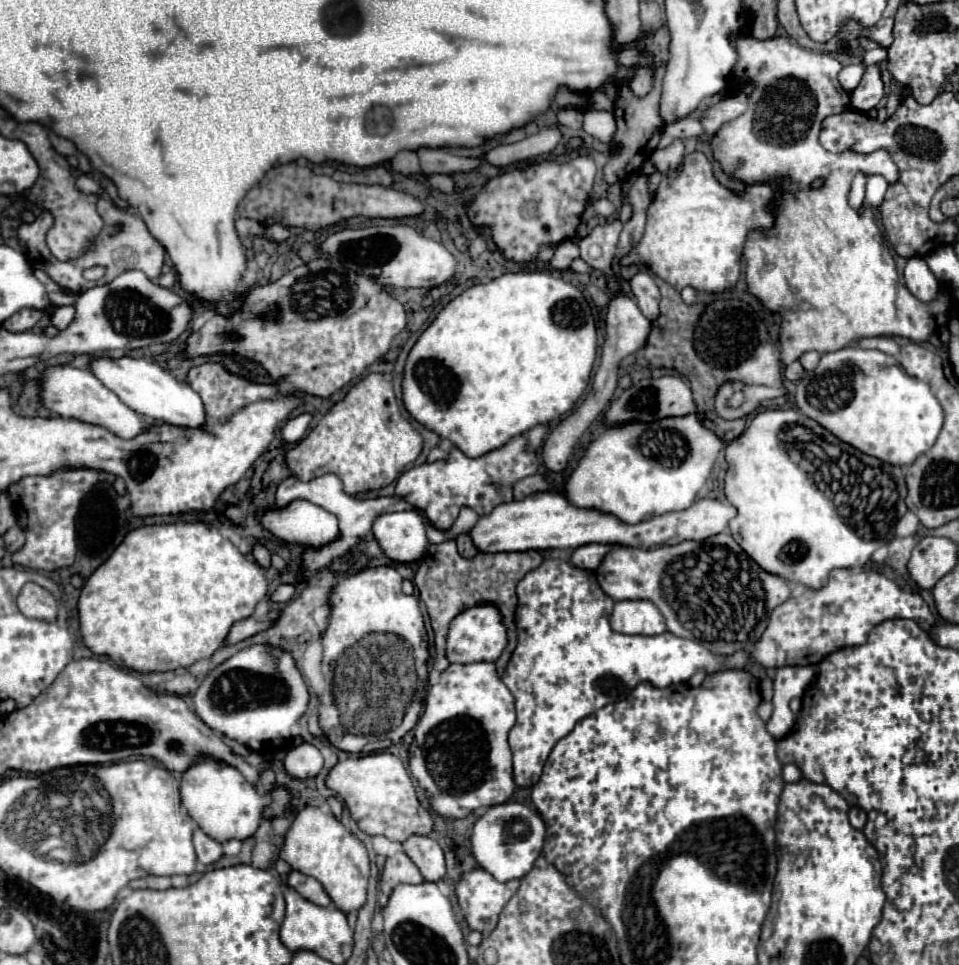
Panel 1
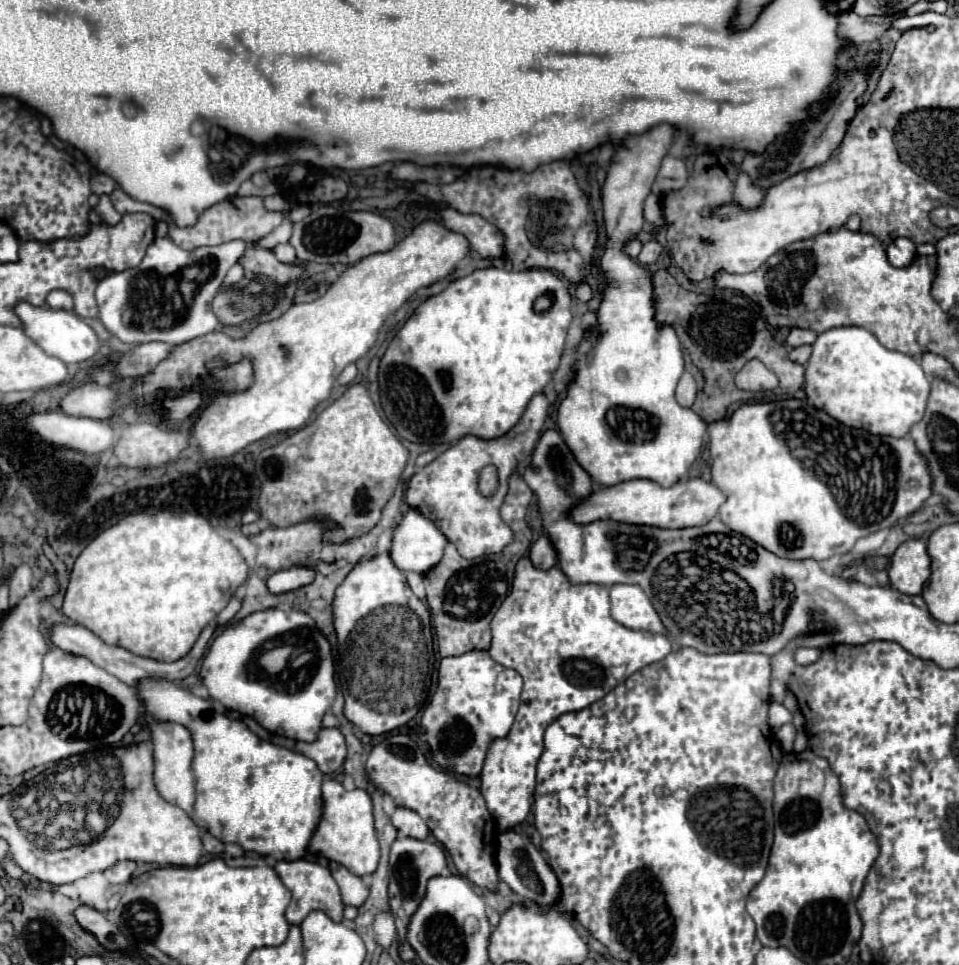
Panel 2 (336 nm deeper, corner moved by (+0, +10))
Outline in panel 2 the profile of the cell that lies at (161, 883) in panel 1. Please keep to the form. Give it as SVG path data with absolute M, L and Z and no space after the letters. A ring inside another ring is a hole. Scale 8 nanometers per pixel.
M120 861L120 863L116 863L114 867L106 869L104 875L106 875L106 879L108 879L110 883L120 885L120 883L130 881L132 875L134 875L134 871L136 871L136 863L134 863L134 861Z

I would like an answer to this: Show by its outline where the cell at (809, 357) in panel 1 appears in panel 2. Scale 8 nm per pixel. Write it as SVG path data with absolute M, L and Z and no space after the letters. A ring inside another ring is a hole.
M792 329L786 343L790 347L800 347L800 345L812 345L816 341L816 333L810 331L810 329Z

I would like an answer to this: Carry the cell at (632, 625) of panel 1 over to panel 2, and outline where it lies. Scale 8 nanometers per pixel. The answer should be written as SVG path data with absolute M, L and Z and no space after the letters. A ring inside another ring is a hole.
M614 585L608 587L612 601L612 617L628 629L644 629L652 633L664 633L664 625L650 603L648 595L638 585Z

